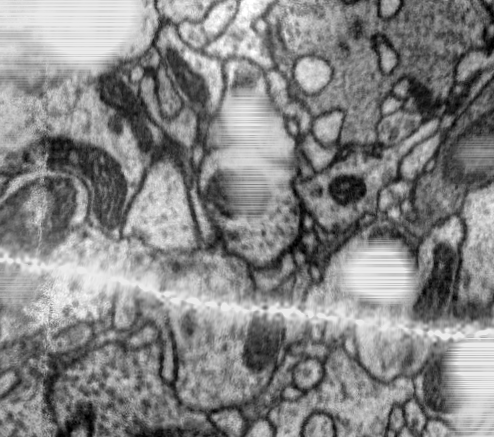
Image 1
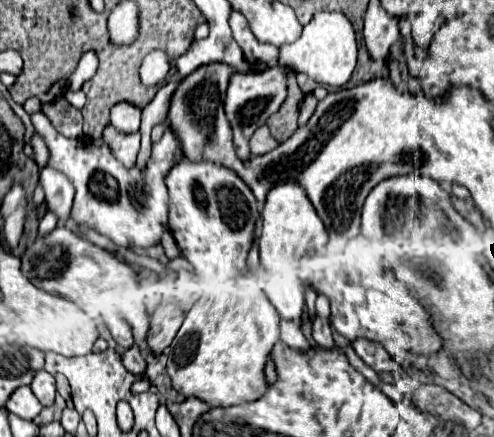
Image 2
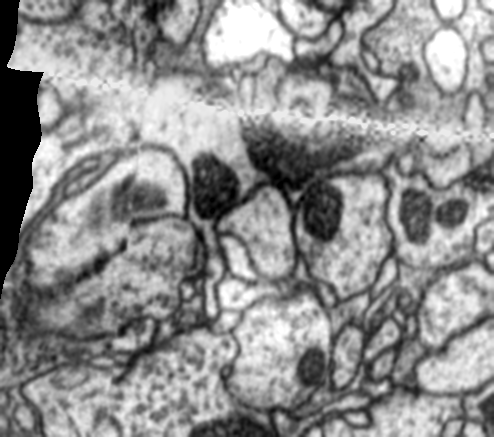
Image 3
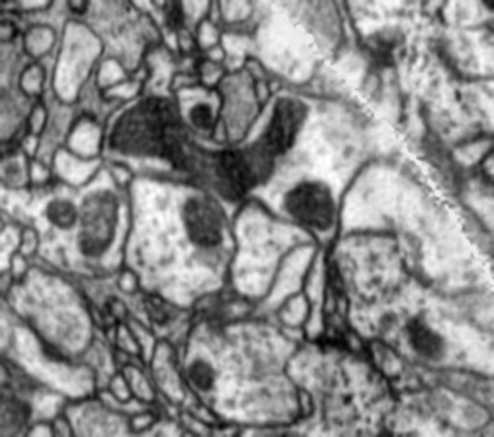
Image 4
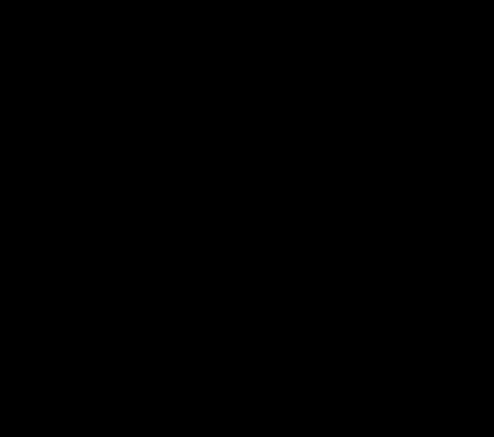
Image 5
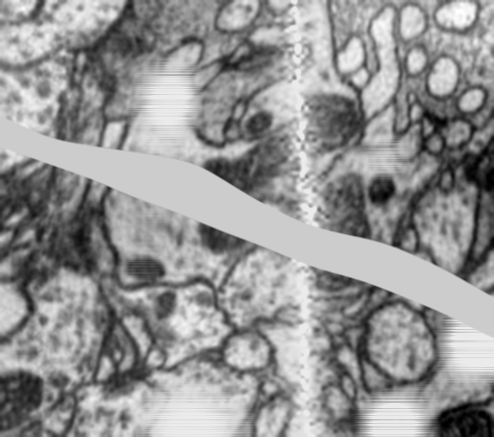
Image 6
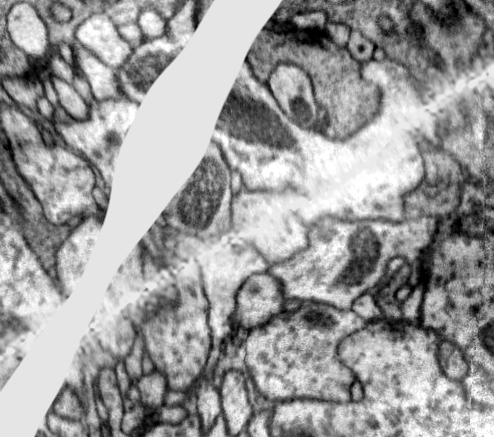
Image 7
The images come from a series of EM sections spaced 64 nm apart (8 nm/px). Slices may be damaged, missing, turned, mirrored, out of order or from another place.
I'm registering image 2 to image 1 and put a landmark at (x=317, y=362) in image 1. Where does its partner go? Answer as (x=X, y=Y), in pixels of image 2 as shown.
(x=133, y=357)

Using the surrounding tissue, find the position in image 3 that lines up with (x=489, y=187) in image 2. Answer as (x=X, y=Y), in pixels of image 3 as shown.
(x=62, y=152)

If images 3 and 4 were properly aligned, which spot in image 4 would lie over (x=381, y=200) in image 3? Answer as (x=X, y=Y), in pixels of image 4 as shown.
(x=140, y=204)

